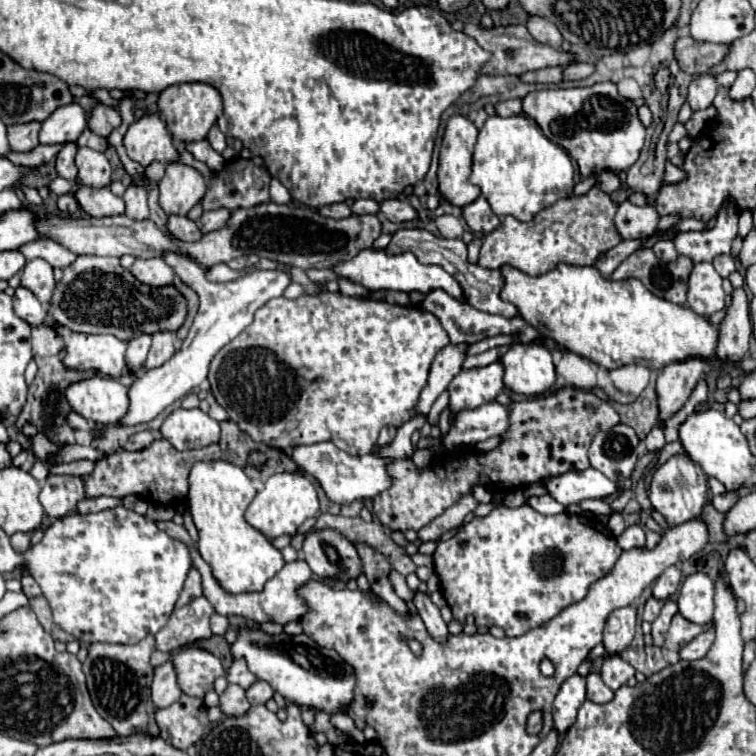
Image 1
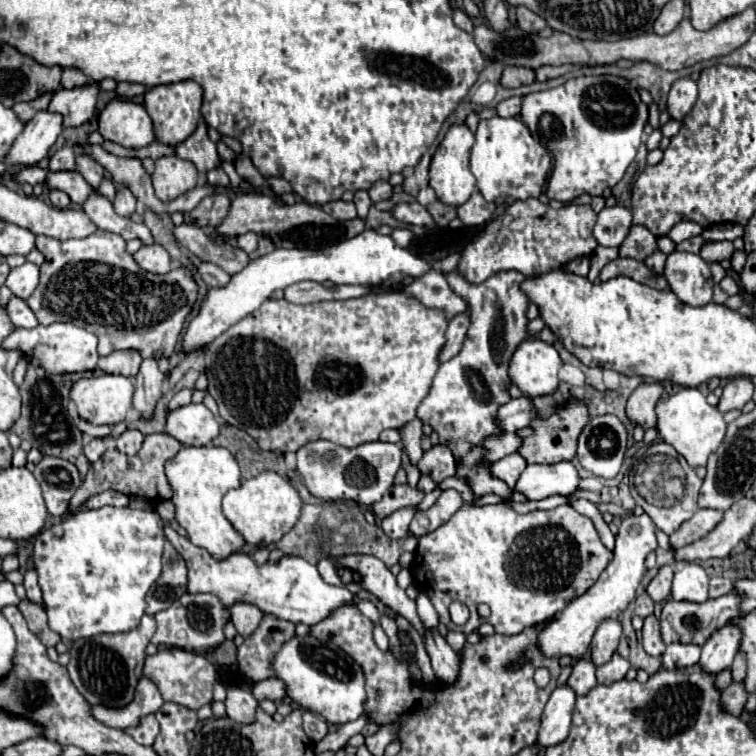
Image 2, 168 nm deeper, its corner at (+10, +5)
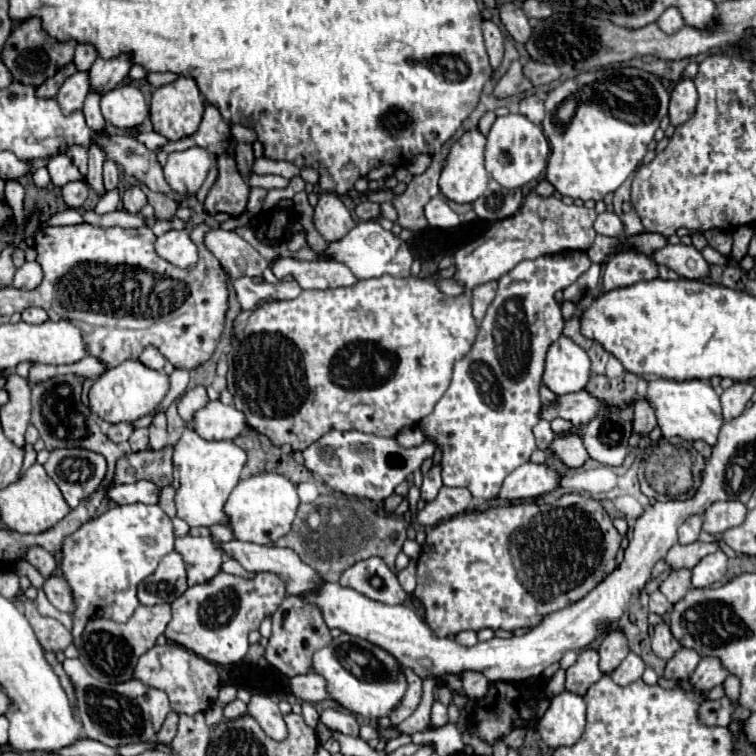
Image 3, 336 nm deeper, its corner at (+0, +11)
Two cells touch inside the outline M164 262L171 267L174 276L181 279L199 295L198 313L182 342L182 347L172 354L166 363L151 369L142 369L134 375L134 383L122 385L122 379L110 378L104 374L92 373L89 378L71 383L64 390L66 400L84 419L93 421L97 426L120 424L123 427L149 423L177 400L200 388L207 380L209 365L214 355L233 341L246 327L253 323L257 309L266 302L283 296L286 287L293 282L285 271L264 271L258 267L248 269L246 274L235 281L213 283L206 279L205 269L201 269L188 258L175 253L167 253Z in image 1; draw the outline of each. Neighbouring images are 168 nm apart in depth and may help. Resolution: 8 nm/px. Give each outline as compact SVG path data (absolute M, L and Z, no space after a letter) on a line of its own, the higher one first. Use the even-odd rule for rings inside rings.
M167 253L164 262L171 267L174 276L181 279L188 287L194 289L199 295L198 313L194 317L192 326L182 342L182 347L172 354L166 363L151 369L142 369L134 375L134 383L128 383L129 407L119 424L123 427L149 423L177 400L189 395L190 392L200 388L207 380L209 365L214 355L225 345L233 341L246 327L253 323L257 309L265 306L266 302L283 296L286 287L293 282L285 271L264 271L258 267L248 269L246 274L235 281L213 283L206 279L205 269L201 269L188 258L175 253Z
M92 373L89 378L71 383L64 390L66 400L71 407L84 419L93 421L97 426L119 424L129 407L128 384L122 385L122 379L110 378L104 374Z

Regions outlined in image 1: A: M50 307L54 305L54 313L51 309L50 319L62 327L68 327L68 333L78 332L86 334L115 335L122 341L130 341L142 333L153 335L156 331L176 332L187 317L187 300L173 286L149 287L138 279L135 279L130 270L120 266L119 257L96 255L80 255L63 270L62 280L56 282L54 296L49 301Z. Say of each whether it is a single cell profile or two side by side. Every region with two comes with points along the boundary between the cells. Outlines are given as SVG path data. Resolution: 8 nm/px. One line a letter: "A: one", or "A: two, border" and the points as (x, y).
A: one

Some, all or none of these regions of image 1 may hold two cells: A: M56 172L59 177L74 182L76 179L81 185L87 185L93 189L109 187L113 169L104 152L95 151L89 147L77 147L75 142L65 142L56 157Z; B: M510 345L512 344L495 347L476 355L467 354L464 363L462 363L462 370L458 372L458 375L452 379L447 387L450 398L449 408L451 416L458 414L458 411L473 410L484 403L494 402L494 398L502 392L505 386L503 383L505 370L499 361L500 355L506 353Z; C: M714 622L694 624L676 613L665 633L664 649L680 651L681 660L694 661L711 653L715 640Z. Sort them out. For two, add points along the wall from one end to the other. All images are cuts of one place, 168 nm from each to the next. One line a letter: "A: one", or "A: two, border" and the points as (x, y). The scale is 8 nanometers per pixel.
A: two, border (78, 148), (74, 155), (77, 178)
B: two, border (498, 361), (493, 361), (485, 366), (462, 370)
C: two, border (713, 627), (706, 628), (696, 634), (679, 650)

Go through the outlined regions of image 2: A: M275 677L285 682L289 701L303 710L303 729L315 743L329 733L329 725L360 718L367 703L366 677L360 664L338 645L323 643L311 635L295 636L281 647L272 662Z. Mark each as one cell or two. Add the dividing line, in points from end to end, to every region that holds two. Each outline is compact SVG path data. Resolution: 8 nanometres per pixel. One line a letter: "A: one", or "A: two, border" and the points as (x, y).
A: two, border (303, 710), (309, 709), (318, 713), (329, 724)

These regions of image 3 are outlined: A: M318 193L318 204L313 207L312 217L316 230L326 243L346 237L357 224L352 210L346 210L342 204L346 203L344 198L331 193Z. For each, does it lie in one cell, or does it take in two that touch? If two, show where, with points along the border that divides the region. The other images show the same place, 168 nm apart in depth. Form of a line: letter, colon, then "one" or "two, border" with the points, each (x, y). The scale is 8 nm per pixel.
A: one

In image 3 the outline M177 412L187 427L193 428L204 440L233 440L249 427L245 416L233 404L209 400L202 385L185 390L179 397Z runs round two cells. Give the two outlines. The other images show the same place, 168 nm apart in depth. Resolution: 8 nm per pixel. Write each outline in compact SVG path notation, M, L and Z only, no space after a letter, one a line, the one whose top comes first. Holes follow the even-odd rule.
M198 385L191 389L186 389L184 395L179 397L177 404L178 415L186 422L187 427L191 427L194 412L204 407L209 402L206 387Z
M219 399L209 400L204 407L194 412L193 420L191 421L191 428L196 431L196 434L209 441L233 440L235 436L242 434L248 427L242 412L238 411L233 404L224 404Z

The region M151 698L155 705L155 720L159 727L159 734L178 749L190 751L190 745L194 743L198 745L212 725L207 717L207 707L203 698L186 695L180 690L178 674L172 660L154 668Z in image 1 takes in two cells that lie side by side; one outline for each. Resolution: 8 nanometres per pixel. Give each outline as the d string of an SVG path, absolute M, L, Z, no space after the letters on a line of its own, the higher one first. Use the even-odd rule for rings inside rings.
M172 660L155 667L151 683L151 698L155 708L169 707L170 704L178 701L181 695L183 691L180 690L178 674Z
M183 693L169 707L155 708L159 734L170 745L190 751L190 745L198 745L212 725L206 709L203 698Z

